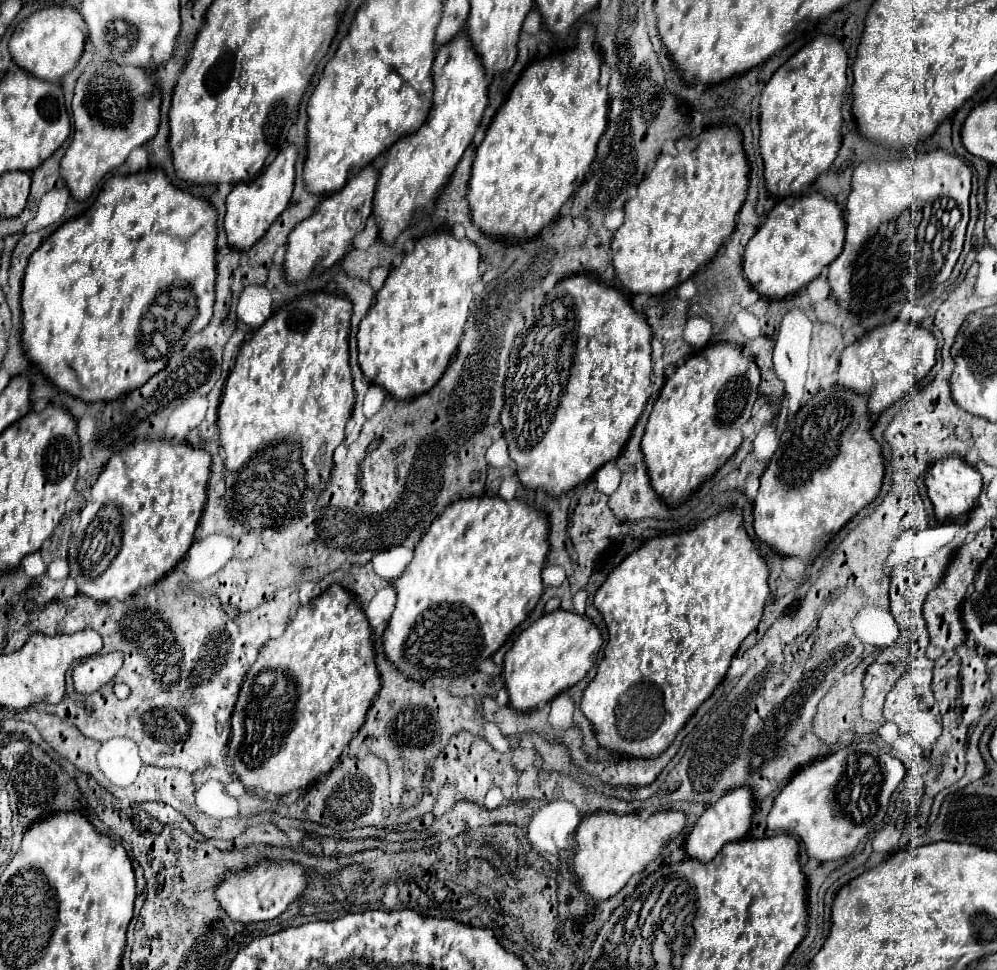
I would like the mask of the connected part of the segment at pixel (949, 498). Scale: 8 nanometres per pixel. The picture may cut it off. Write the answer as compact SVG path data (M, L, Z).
M943 458L927 470L925 486L939 524L963 522L981 494L981 474L975 468L967 466L961 458Z

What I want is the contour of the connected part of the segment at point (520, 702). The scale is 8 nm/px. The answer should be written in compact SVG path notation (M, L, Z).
M561 608L543 614L517 636L511 650L505 654L503 678L509 692L509 704L521 712L533 710L539 704L553 700L559 692L575 686L591 670L593 654L599 652L601 644L601 632L587 616Z

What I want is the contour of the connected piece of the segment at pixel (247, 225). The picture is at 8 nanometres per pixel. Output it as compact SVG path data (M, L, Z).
M289 144L285 146L273 164L265 168L265 172L251 184L237 184L233 186L231 194L227 196L227 214L225 214L225 232L229 246L237 250L249 250L277 220L277 216L287 208L291 192L293 192L293 180L295 180L295 162L297 162L297 146Z

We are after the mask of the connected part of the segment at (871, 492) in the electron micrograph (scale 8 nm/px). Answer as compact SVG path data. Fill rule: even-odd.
M841 384L819 390L809 404L799 408L797 416L787 424L787 430L781 436L781 448L773 454L761 476L759 494L753 502L753 526L759 540L773 546L781 556L795 556L803 562L811 562L817 556L817 550L827 544L827 536L837 534L879 496L885 460L881 456L881 446L871 436L871 426L867 394L857 394Z

